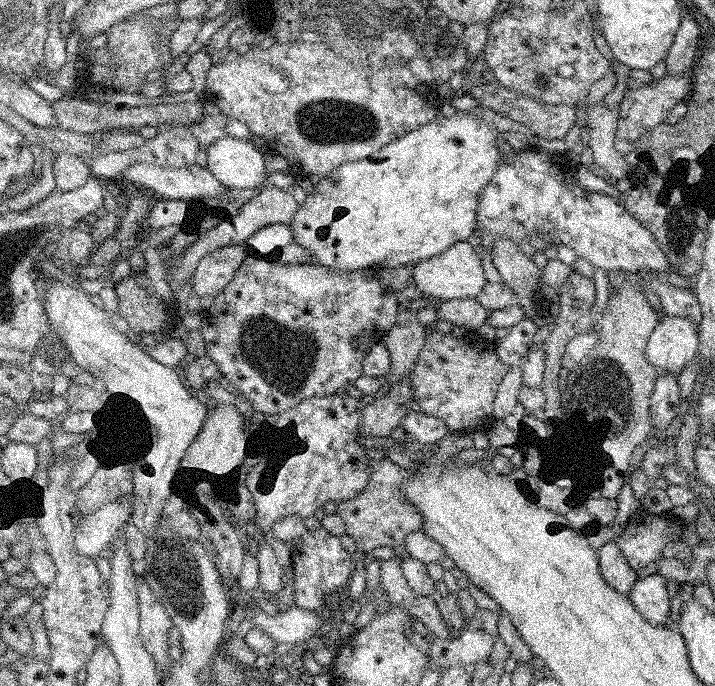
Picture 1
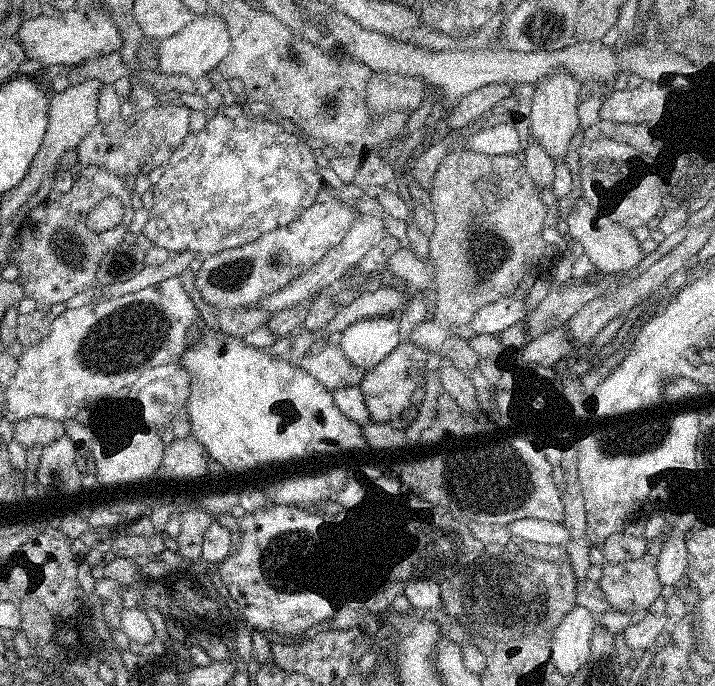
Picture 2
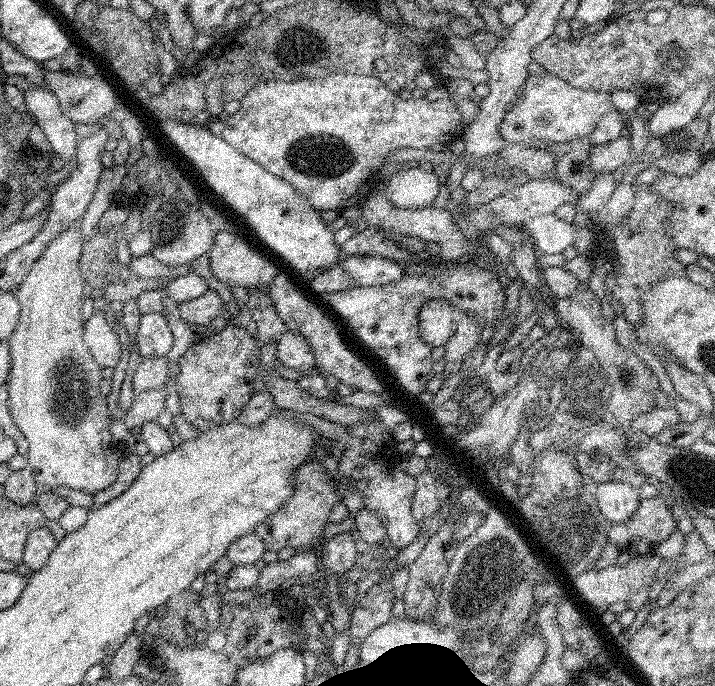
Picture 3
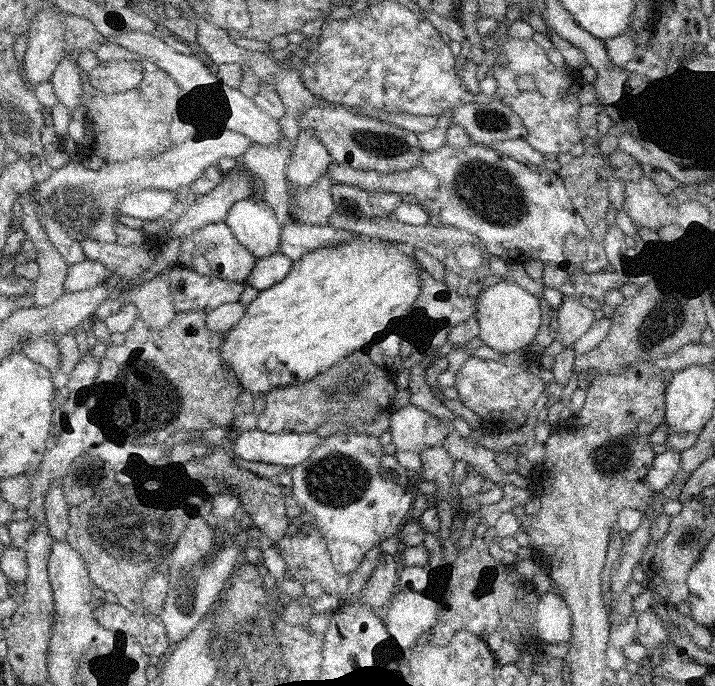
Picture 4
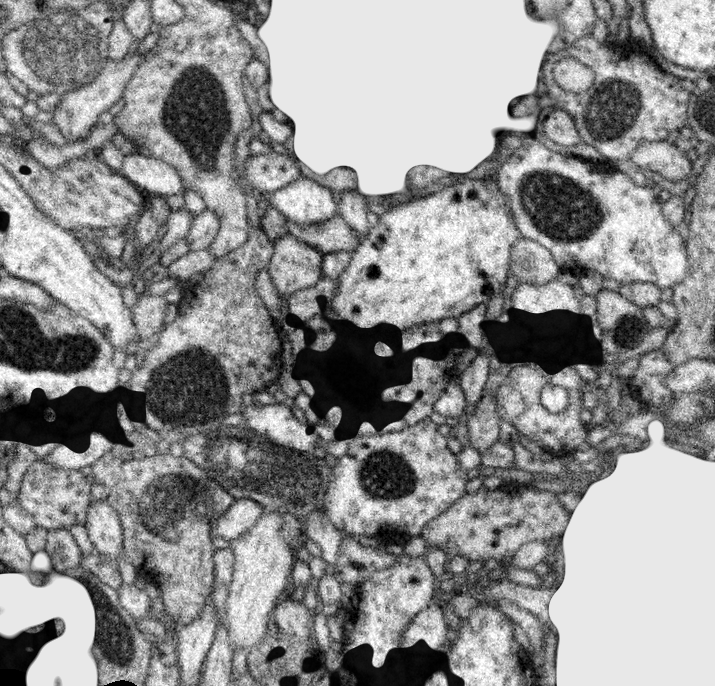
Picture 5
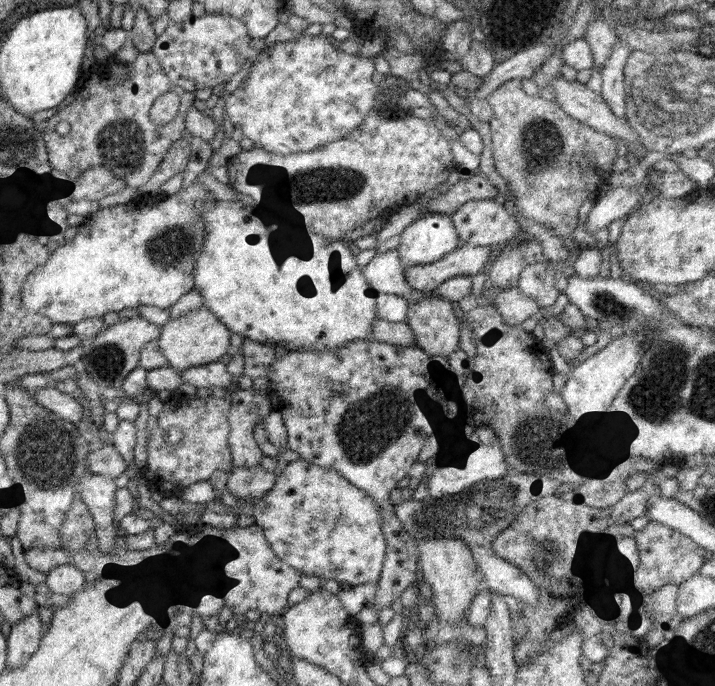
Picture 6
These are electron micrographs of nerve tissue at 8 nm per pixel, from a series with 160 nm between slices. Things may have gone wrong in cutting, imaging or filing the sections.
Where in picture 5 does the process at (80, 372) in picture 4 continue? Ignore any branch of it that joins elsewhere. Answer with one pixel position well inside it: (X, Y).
(148, 313)

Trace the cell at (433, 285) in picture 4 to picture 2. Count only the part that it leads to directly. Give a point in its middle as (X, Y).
(185, 464)

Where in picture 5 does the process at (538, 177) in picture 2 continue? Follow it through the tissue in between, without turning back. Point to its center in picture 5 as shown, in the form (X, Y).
(136, 17)

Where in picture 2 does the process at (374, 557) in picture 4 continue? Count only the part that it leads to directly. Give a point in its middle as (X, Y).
(329, 656)

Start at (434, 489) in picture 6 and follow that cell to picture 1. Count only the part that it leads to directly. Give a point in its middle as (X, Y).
(152, 392)

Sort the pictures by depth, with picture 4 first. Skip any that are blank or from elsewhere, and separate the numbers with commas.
4, 2, 5, 6, 1, 3

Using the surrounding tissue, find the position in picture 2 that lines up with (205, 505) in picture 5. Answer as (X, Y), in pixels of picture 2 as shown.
(471, 594)

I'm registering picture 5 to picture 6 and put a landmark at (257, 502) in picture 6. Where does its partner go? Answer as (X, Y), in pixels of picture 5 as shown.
(468, 462)

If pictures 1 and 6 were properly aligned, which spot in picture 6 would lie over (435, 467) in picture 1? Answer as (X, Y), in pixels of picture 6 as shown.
(211, 529)

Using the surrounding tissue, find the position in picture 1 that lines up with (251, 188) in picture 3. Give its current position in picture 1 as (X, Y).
(399, 159)

